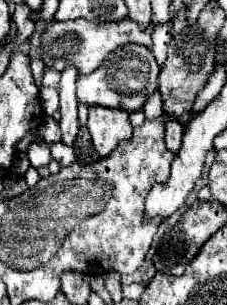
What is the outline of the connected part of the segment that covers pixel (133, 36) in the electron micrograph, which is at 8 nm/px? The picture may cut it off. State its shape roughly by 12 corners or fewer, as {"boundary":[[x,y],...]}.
{"boundary":[[129,18],[51,22],[39,58],[91,74],[121,44],[151,46],[153,30]]}

